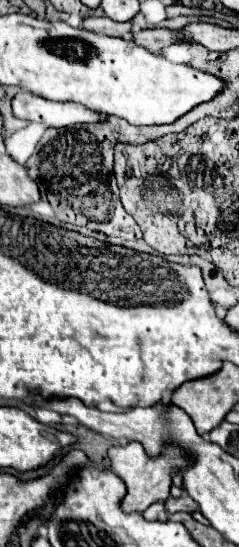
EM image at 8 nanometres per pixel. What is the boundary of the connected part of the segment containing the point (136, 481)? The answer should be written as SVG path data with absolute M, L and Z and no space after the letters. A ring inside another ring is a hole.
M132 441L124 447L110 447L108 459L110 459L110 471L116 473L126 485L126 495L122 499L122 511L126 511L126 513L132 513L132 511L142 513L152 503L164 501L168 497L168 491L172 485L172 473L186 465L184 453L176 451L174 447L164 449L164 453L158 459L148 459L144 453L144 447L136 441Z

